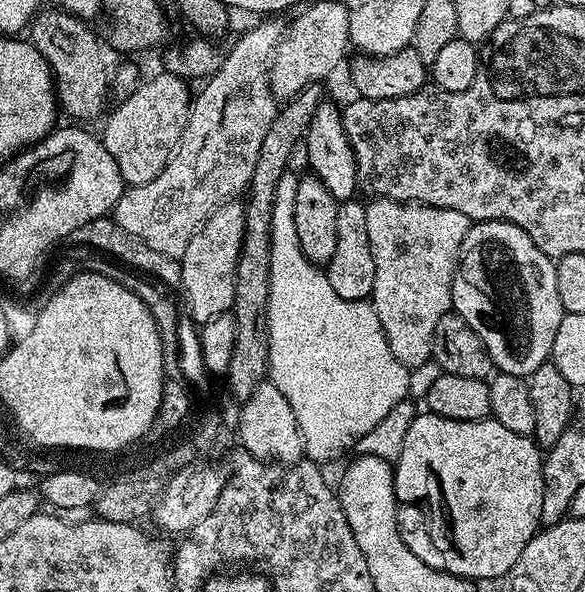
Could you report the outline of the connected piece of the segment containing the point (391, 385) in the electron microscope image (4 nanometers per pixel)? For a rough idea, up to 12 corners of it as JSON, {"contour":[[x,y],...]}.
{"contour":[[276,183],[268,377],[309,460],[357,446],[411,370],[300,251]]}

